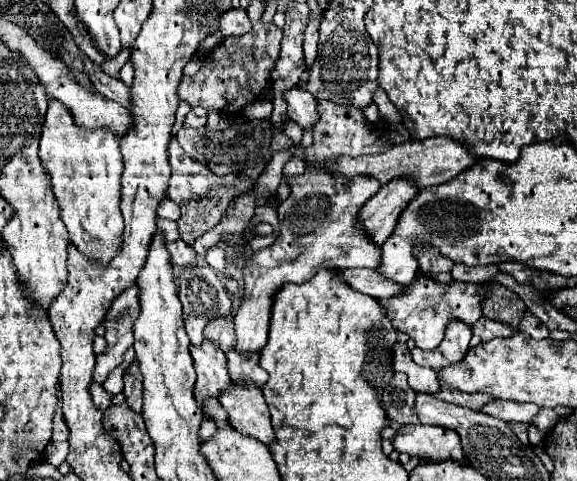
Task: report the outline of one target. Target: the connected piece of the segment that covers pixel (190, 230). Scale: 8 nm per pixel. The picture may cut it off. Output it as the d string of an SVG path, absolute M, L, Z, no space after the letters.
M175 138L171 140L169 146L169 162L171 162L171 180L169 180L167 196L181 208L179 234L189 244L193 244L199 236L203 236L209 228L213 228L219 222L219 218L225 214L229 202L235 196L251 190L255 184L255 180L239 180L237 174L227 174L223 178L215 176L211 170L207 170L207 166L189 158Z

